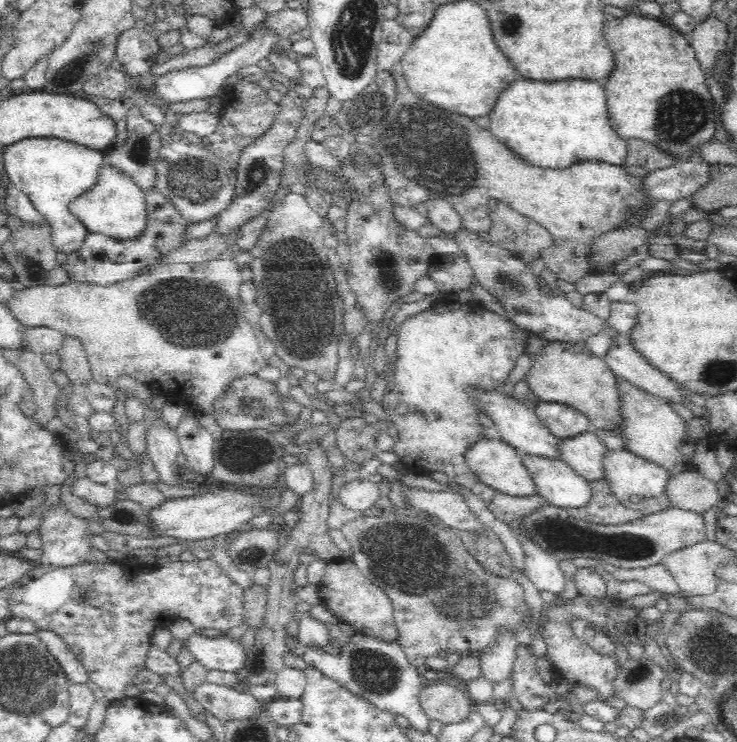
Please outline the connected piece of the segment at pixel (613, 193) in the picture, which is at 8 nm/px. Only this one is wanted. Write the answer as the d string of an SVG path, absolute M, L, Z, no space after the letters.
M399 69L393 74L397 83L395 104L388 114L378 122L371 132L372 148L380 155L384 164L384 183L393 204L409 208L418 208L419 202L427 198L442 198L457 210L464 228L472 232L489 230L487 204L490 199L504 201L518 214L526 216L544 226L554 237L554 245L541 251L540 258L544 262L544 274L548 278L566 280L575 284L588 275L596 275L594 271L593 244L598 236L620 228L642 228L648 218L650 206L656 202L646 191L645 180L633 176L620 166L605 163L576 164L567 170L542 169L530 166L508 148L488 130L478 128L470 118L458 114L450 114L437 106L430 105L416 97L407 86Z

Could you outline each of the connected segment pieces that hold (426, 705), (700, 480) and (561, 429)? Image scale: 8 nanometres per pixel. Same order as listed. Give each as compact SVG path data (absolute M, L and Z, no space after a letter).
M449 681L425 683L419 694L419 703L429 720L443 725L460 722L474 712L464 688Z
M694 469L672 474L666 494L673 507L702 516L720 500L716 483Z
M539 401L534 409L542 424L558 438L574 438L591 429L589 418L568 405Z

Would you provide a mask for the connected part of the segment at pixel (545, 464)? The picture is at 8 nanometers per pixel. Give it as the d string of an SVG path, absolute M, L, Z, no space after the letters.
M521 455L544 502L564 509L584 508L589 504L593 496L590 482L578 475L568 463L562 459Z

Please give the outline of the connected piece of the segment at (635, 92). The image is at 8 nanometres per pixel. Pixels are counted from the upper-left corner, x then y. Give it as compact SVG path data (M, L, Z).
M627 12L621 18L607 17L604 37L613 53L615 68L605 86L608 120L624 140L640 139L652 143L678 161L692 159L698 148L714 138L718 128L718 108L706 84L707 76L700 69L689 38L672 25L662 25L639 13Z

